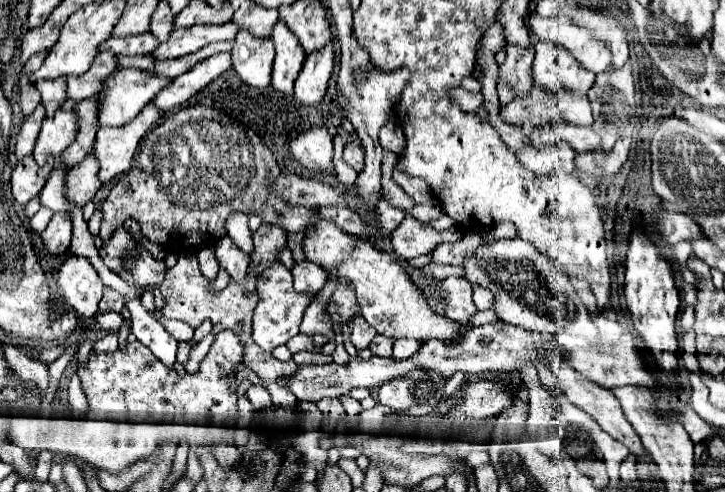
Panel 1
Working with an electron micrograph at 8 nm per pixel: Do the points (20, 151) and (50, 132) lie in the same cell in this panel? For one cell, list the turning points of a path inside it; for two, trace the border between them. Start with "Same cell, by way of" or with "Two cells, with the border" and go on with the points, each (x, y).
Two cells, with the border (32, 156), (37, 142), (37, 137), (39, 136), (42, 127), (43, 119), (46, 116)

